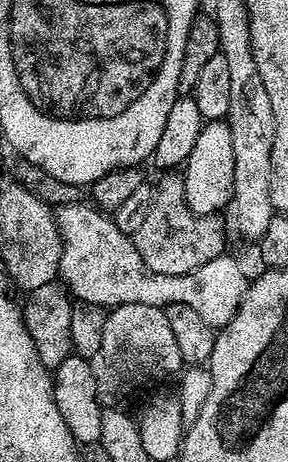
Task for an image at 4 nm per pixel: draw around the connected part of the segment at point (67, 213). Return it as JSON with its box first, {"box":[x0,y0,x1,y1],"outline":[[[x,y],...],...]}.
{"box":[55,201,249,330],"outline":[[[78,201],[58,207],[55,223],[62,238],[60,279],[76,301],[100,308],[125,303],[166,309],[175,303],[183,303],[211,329],[220,330],[236,314],[247,291],[249,278],[229,254],[214,257],[189,273],[153,272],[140,260],[134,239],[121,232],[110,215],[90,203]]]}

